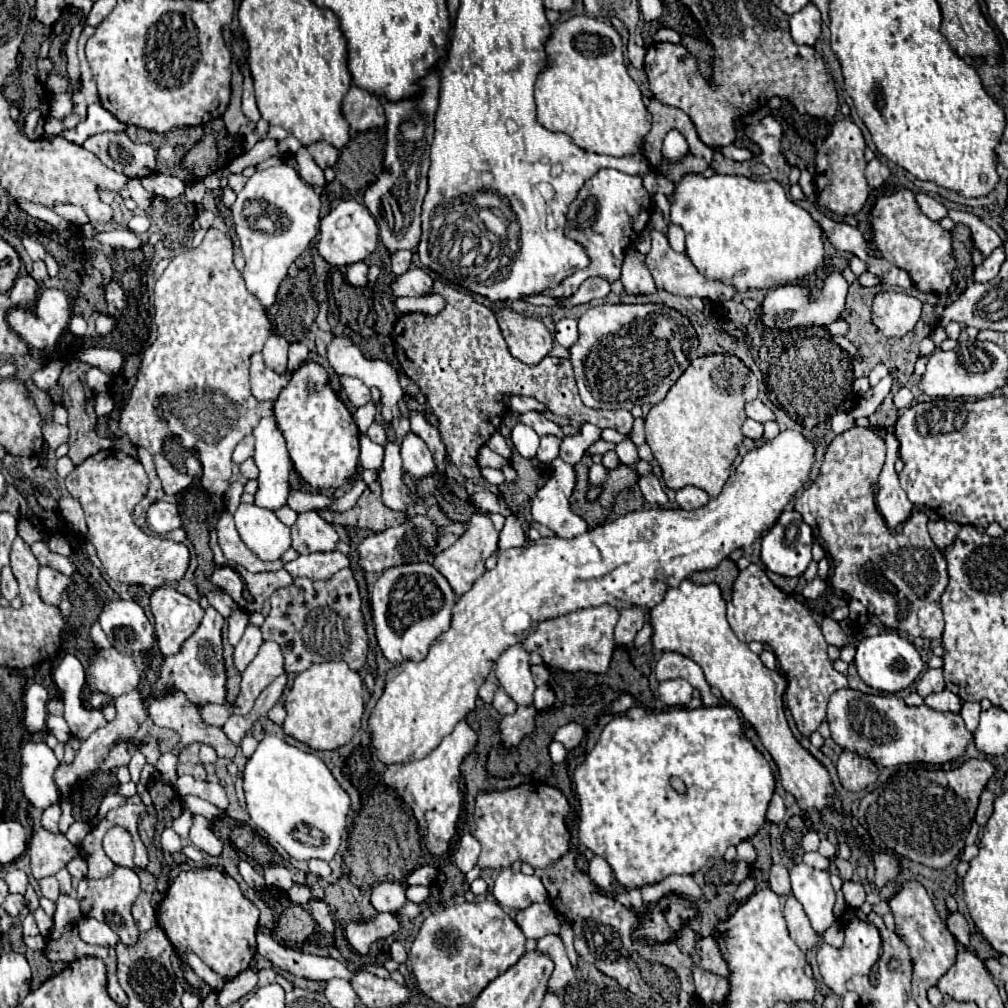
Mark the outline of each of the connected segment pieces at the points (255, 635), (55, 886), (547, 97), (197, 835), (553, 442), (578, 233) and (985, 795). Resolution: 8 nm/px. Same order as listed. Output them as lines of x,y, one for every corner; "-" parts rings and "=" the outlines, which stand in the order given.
248,626
242,640
238,642
238,646
234,648
234,670
236,672
244,672
244,668
252,662
252,658
256,656
260,644
262,644
262,632
256,626
=
56,876
42,878
38,884
40,884
40,890
42,890
42,896
46,896
46,898
48,898
48,900
52,900
52,902
56,902
56,900
58,900
60,892
59,883
58,880
56,880
=
590,16
568,18
553,29
546,52
550,58
550,68
546,68
536,80
538,122
548,130
568,134
580,148
588,152
608,156
632,156
640,152
644,136
650,132
650,112
642,102
638,84
626,70
620,34
614,30
614,26
=
198,814
192,816
190,840
192,840
194,846
198,846
208,856
220,856
222,850
224,850
224,844
222,844
220,838
214,836
210,822
204,816
198,816
=
542,436
542,440
540,440
540,448
538,448
538,452
536,452
536,458
540,460
540,462
552,462
556,456
558,456
558,448
560,448
560,438
556,438
556,436
=
612,168
598,170
590,180
586,180
576,200
570,204
566,224
566,236
580,242
586,248
590,256
590,266
578,270
574,276
566,278
560,286
546,292
550,296
572,296
588,276
604,276
610,282
618,280
620,266
624,260
624,248
630,246
646,228
650,220
650,210
652,198
642,186
640,176
630,176
=
984,790
980,794
980,802
978,802
978,810
976,810
976,822
978,826
984,826
992,814
992,804
994,804
994,794
990,790

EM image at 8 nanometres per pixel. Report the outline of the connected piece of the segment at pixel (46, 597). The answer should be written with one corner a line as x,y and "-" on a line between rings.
42,566
40,574
38,574
38,592
40,592
40,598
46,604
58,606
60,600
62,600
62,592
66,590
68,582
70,582
68,576
56,572
50,566

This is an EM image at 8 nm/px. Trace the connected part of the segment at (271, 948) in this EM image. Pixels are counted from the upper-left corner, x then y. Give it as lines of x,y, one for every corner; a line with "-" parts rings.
258,932
258,954
270,960
274,966
288,970
294,976
302,976
308,980
330,980
330,978
352,978
352,972
334,958
320,958
314,954
306,954
302,950
286,948
276,942
272,936

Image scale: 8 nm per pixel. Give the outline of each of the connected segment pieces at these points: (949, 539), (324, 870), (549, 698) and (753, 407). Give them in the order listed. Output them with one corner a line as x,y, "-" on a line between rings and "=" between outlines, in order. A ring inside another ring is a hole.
932,520
928,522
928,532
934,540
934,544
944,550
948,544
952,544
956,540
956,534
958,534
960,526
956,522
948,522
948,520
=
308,860
308,868
310,868
310,872
312,872
314,876
328,878
328,876
332,874
332,870
330,870
328,862
324,862
324,860
=
538,686
536,692
534,692
534,706
538,706
536,710
546,710
546,708
552,708
554,704
554,692
550,686
=
752,400
752,402
748,402
746,404
746,414
748,414
748,418
752,418
752,420
756,420
756,422
768,422
768,420
776,420
776,416
774,416
774,412
766,406
766,404
762,404
760,400

